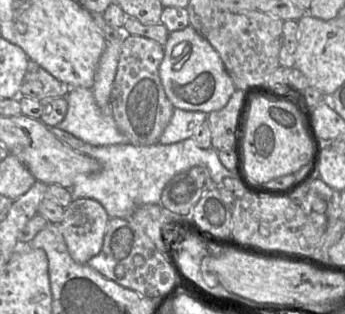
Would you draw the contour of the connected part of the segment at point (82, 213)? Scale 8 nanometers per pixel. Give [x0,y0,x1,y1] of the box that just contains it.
[57,198,109,264]

